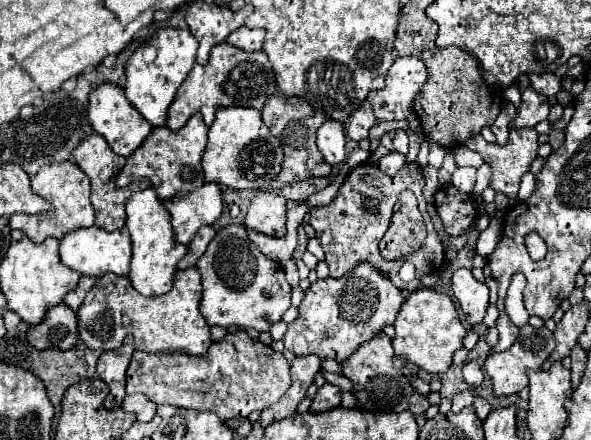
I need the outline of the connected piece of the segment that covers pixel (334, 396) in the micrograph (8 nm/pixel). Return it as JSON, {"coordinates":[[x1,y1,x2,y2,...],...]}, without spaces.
{"coordinates":[[325,384,319,388,319,392,313,398,311,412,325,412,341,406,341,388,333,384]]}

